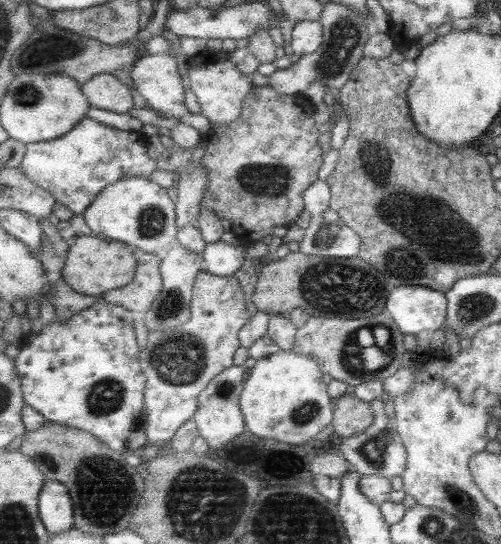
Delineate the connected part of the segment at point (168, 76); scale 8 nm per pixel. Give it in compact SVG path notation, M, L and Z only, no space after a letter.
M171 53L145 54L137 58L133 66L132 80L134 80L135 90L143 96L146 107L151 107L161 116L176 117L180 123L189 124L200 129L202 134L209 133L213 124L204 114L196 114L188 110L186 102L186 84L180 74L176 57Z

